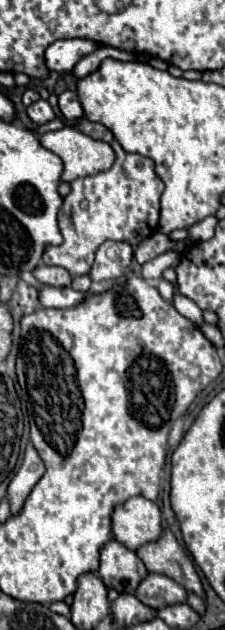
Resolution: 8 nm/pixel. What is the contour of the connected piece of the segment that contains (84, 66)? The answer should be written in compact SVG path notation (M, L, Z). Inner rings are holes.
M97 46L97 50L95 52L91 52L91 54L87 54L87 56L83 56L77 64L75 64L75 68L73 68L73 74L77 76L77 78L81 78L81 76L87 76L87 74L91 74L93 70L97 70L99 68L99 64L105 60L105 58L115 58L115 60L135 60L135 56L131 54L131 52L125 52L125 50L117 50L117 48L111 48L111 46Z

